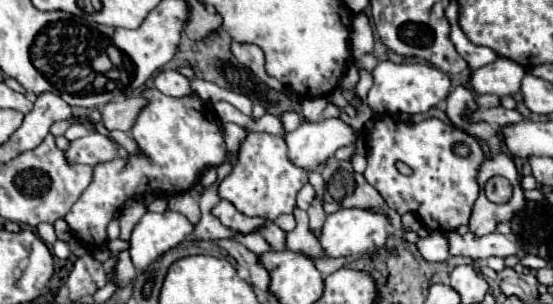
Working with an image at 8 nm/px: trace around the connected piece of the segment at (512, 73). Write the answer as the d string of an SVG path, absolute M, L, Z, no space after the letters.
M498 58L496 62L474 70L470 78L470 88L476 94L496 94L512 96L520 92L520 82L524 78L524 68L508 58Z

